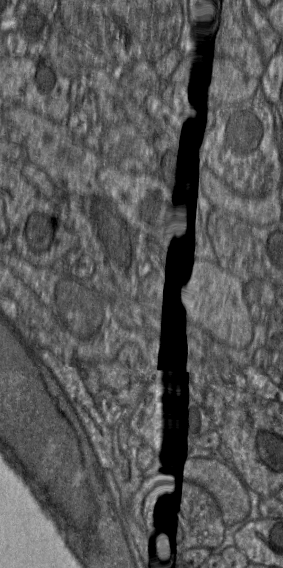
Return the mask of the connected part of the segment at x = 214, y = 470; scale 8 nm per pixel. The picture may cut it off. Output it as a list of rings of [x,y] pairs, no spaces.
[[[194,459],[173,469],[177,478],[205,488],[216,500],[225,526],[244,520],[251,504],[245,485],[237,475],[215,459]]]

